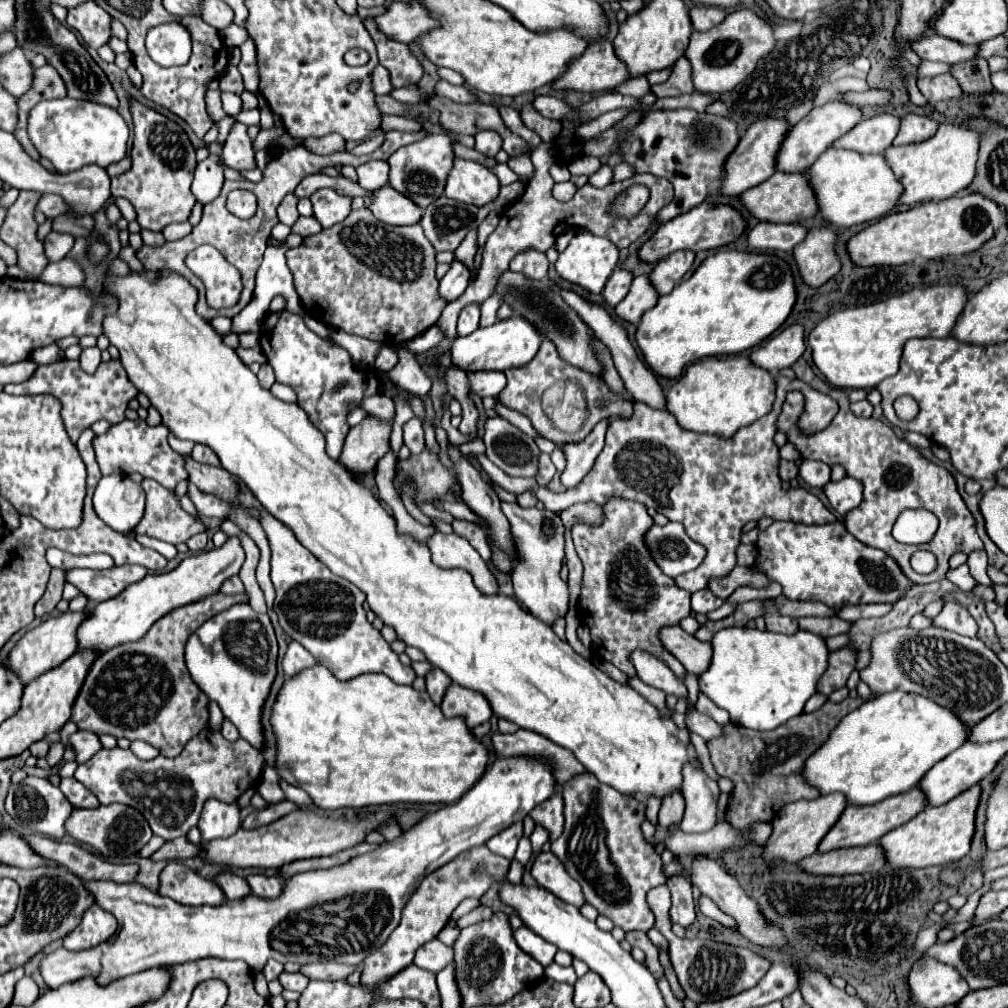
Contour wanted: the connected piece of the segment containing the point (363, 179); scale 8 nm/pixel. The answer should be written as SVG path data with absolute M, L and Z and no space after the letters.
M370 160L362 166L356 168L358 172L358 184L364 188L364 190L378 190L382 186L388 184L388 162L384 160Z

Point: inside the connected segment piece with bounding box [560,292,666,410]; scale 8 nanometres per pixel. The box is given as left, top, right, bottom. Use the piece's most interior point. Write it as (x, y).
(639, 381)

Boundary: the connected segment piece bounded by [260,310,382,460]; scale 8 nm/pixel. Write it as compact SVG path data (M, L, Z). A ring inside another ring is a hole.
M288 310L266 316L260 328L260 336L260 346L268 358L268 364L274 368L276 382L288 384L296 392L298 406L324 434L328 456L338 460L344 438L350 430L346 422L348 412L358 408L370 392L380 392L380 376L374 372L374 368L356 366L344 348L308 330L304 320Z

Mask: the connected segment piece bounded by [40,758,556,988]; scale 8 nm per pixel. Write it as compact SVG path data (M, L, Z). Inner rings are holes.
M502 758L488 766L484 776L454 804L442 806L436 812L430 812L416 824L414 828L406 830L392 842L380 844L374 852L356 856L346 864L334 866L330 870L312 870L292 876L286 882L284 892L276 900L260 900L258 896L248 896L244 900L226 902L218 908L214 906L184 906L174 902L172 898L160 896L158 892L148 890L146 886L132 882L132 884L118 884L110 880L82 880L84 888L94 896L94 902L116 916L120 920L120 928L114 936L106 942L88 948L88 950L66 950L58 948L56 952L48 954L42 964L40 972L44 982L50 988L58 988L66 982L76 982L80 978L92 976L98 984L110 984L124 976L154 968L154 966L170 966L170 964L184 964L190 960L200 958L226 958L226 960L244 960L254 972L262 970L264 964L274 958L282 964L298 962L342 962L358 966L372 950L380 948L394 928L400 924L400 914L410 900L412 892L420 886L420 882L434 872L436 868L444 866L458 854L482 846L488 838L498 834L500 830L508 828L510 824L522 822L522 818L544 798L552 796L556 780L550 772L546 760L530 760L530 758Z

